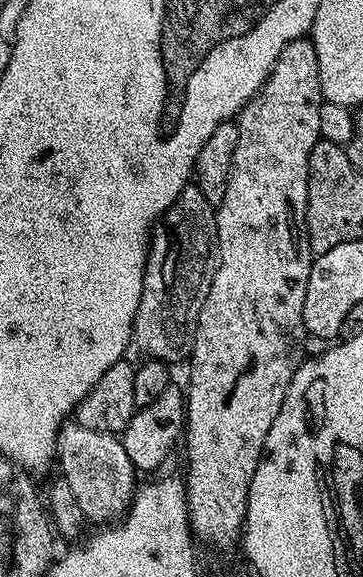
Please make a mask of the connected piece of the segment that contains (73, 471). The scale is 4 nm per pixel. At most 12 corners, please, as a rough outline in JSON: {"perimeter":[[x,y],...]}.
{"perimeter":[[68,421],[55,458],[85,520],[126,513],[138,475],[117,436]]}

